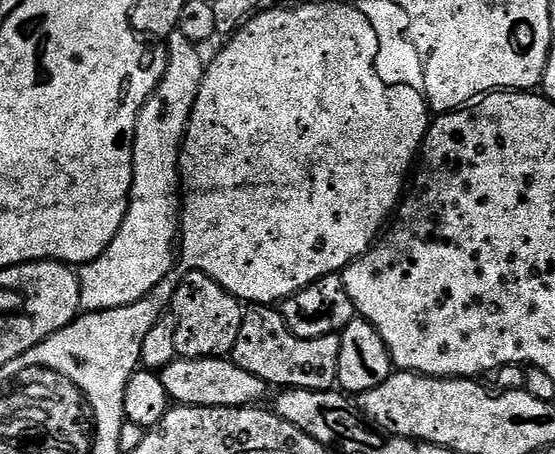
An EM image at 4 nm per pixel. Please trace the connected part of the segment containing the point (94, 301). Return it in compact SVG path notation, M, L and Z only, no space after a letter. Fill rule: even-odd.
M180 31L174 32L165 41L166 69L156 86L156 90L144 102L136 118L134 131L134 157L132 158L132 190L130 205L124 222L112 238L108 250L92 262L77 269L80 282L81 311L103 312L120 306L128 306L143 300L161 282L176 264L176 241L180 236L180 161L182 158L182 139L186 137L186 127L204 82L207 61L202 60L203 50L197 43L190 41Z

